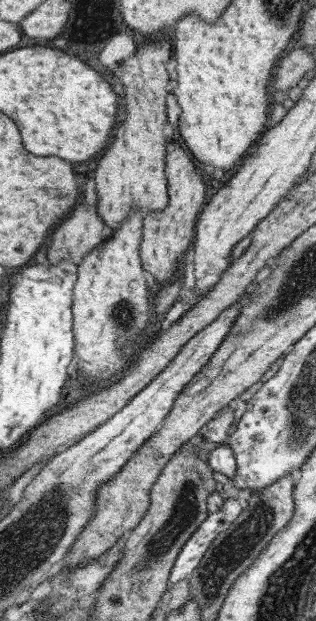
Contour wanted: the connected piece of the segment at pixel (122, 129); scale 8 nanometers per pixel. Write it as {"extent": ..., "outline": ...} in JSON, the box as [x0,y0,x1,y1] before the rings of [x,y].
{"extent":[94,40,171,232],"outline":[[[139,40],[132,56],[118,64],[114,70],[114,76],[124,84],[126,118],[118,122],[112,144],[108,144],[108,148],[102,152],[102,160],[94,172],[98,188],[97,211],[105,222],[107,232],[116,232],[118,225],[134,211],[147,214],[163,210],[168,202],[164,122],[167,119],[166,96],[170,76],[164,63],[171,56],[168,40]]]}

